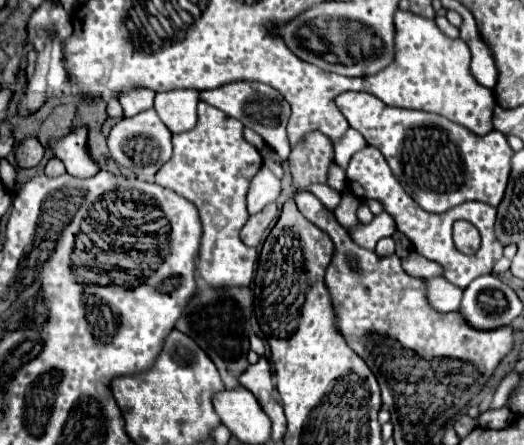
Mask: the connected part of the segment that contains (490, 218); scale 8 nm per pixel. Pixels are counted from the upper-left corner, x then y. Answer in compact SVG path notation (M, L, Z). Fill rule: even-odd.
M366 147L358 153L352 155L348 171L348 185L350 189L356 193L356 197L362 199L378 199L386 213L390 213L396 221L396 227L414 243L414 249L424 255L430 261L436 261L444 267L444 277L448 281L452 281L458 287L466 287L470 281L474 281L474 277L492 273L492 265L502 257L502 245L498 245L498 239L494 235L494 221L496 221L496 209L490 205L482 205L480 201L468 201L462 203L446 213L428 213L424 211L400 185L400 181L392 175L384 155L376 149L376 147ZM456 219L466 219L470 221L482 235L482 247L478 249L476 255L464 255L460 253L454 243L452 243L452 225Z

